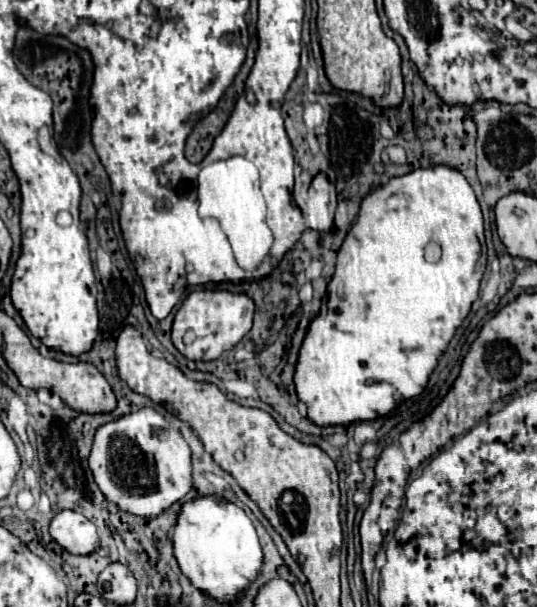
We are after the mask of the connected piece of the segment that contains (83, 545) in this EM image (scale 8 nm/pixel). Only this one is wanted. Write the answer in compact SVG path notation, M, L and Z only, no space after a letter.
M64 509L54 515L50 523L50 535L54 541L74 555L88 555L98 543L96 525L82 513Z

